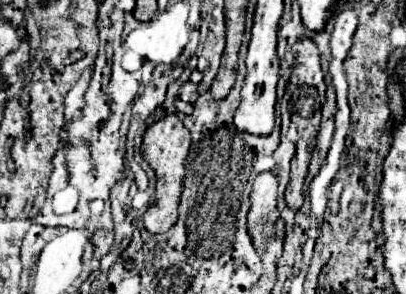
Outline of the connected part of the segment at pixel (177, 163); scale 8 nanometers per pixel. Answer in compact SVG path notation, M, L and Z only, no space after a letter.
M176 114L164 116L162 120L154 122L142 140L142 156L150 164L150 168L156 172L158 184L156 184L156 202L144 212L144 228L150 234L168 232L178 218L178 204L180 204L180 192L182 192L182 178L184 178L184 162L190 150L190 130L182 124L182 120Z

